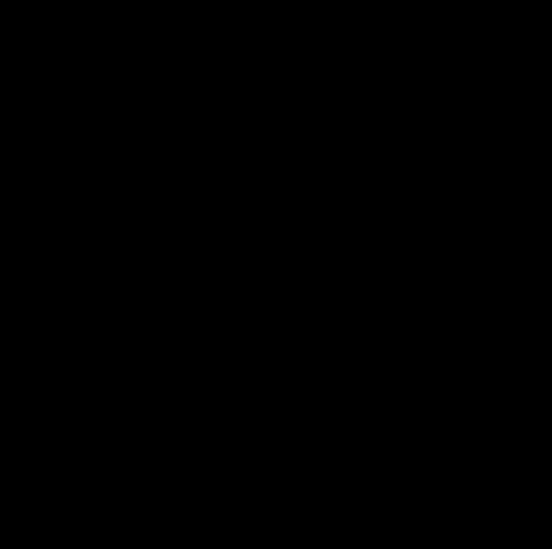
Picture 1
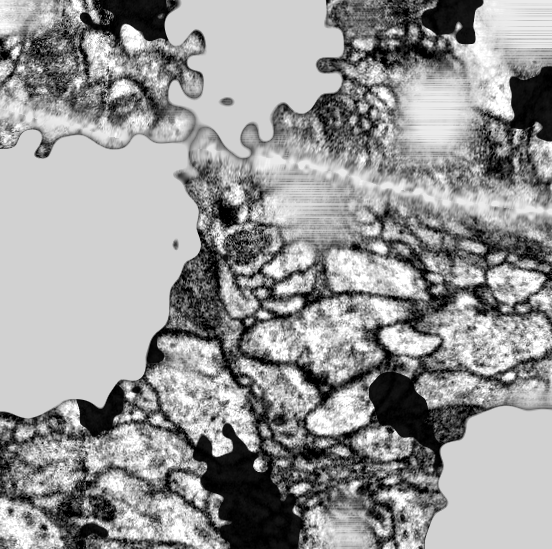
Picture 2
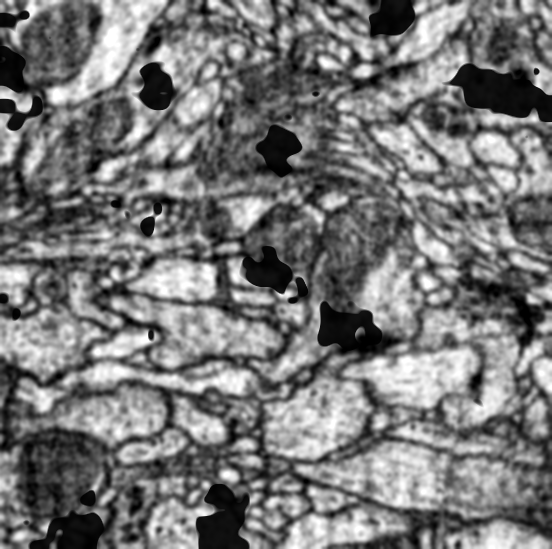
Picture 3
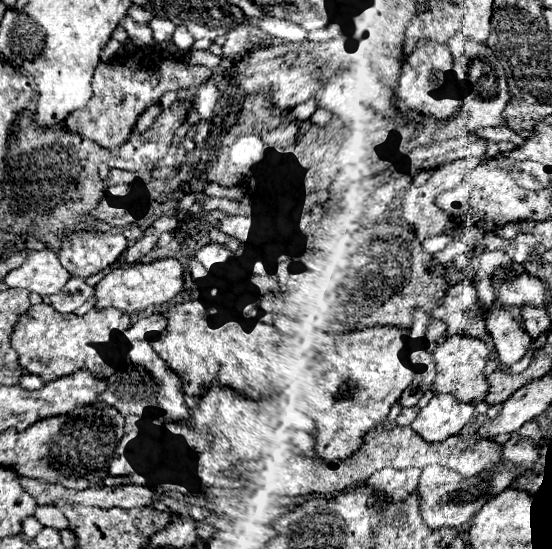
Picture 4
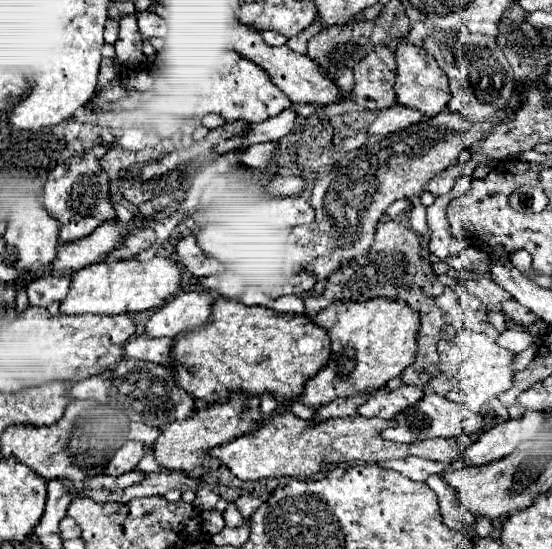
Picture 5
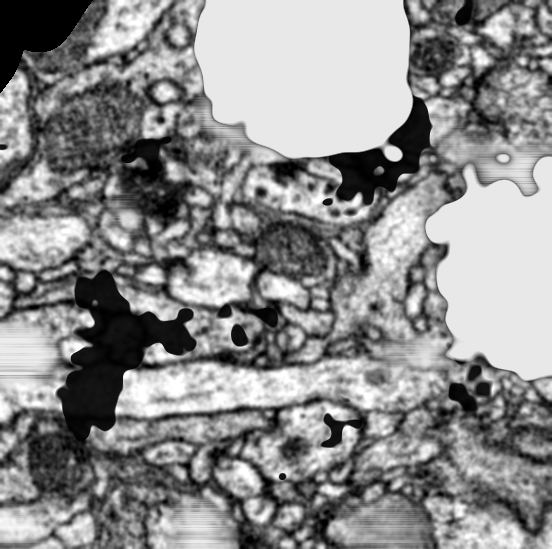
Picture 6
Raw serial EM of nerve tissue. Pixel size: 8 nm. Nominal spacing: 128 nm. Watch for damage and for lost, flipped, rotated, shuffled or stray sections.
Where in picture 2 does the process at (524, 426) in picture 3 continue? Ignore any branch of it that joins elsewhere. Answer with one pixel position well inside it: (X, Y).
(2, 425)

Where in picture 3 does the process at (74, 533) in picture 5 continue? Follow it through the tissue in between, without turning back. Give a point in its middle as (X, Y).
(22, 535)

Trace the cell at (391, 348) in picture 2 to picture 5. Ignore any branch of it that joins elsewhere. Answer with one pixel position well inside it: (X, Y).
(186, 310)

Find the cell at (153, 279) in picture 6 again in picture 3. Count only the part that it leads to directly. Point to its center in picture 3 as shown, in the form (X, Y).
(124, 272)

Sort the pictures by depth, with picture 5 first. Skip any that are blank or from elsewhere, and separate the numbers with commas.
5, 4, 2, 3, 6

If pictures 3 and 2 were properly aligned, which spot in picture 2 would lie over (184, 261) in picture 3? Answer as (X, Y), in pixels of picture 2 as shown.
(341, 247)

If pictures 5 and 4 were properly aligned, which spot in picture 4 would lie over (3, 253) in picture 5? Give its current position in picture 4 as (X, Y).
(19, 266)

